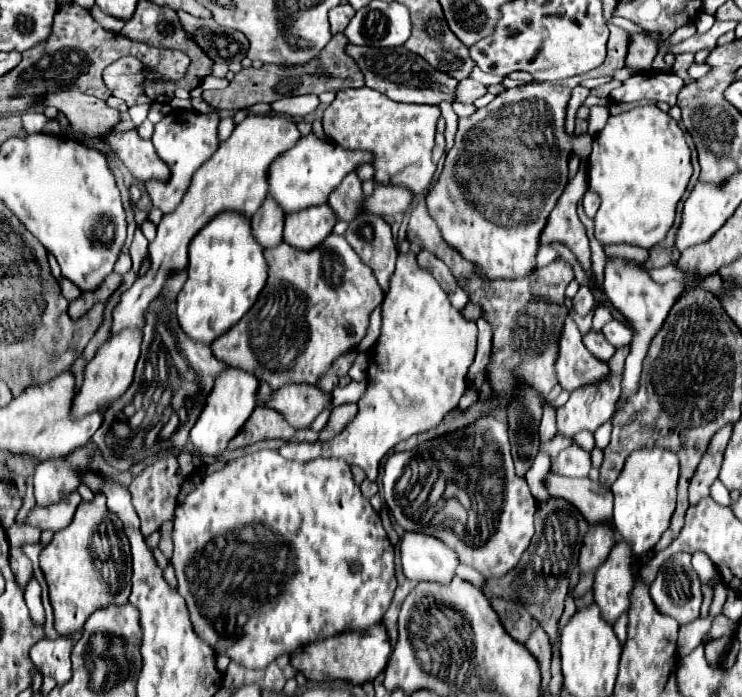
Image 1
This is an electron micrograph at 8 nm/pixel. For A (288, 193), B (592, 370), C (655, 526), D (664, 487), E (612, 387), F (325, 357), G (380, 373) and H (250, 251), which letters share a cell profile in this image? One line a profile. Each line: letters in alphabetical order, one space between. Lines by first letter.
A
B
C D
E
F
G
H

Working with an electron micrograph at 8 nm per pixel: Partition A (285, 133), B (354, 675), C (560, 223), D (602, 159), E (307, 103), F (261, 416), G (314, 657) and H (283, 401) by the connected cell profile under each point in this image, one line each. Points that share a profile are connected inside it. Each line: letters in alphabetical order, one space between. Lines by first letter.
A
B G
C
D
E
F
H

